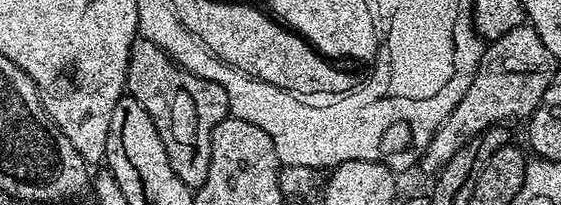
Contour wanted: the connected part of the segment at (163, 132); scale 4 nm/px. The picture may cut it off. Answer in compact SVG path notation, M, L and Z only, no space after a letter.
M140 37L133 42L131 57L129 58L129 72L125 81L128 94L133 95L135 101L139 101L139 105L143 105L143 109L147 109L151 121L155 121L155 129L159 129L159 137L163 141L163 149L167 149L167 157L171 161L171 169L175 169L175 173L179 173L179 181L183 181L183 185L187 185L190 189L201 187L203 181L207 181L207 169L211 165L211 133L215 129L215 125L219 125L219 121L223 121L229 115L229 102L227 101L227 93L223 89L223 85L219 85L215 81L207 81L195 73L187 73L187 69L183 69L179 64L173 62L173 58L165 50L161 47L156 47L151 41Z

